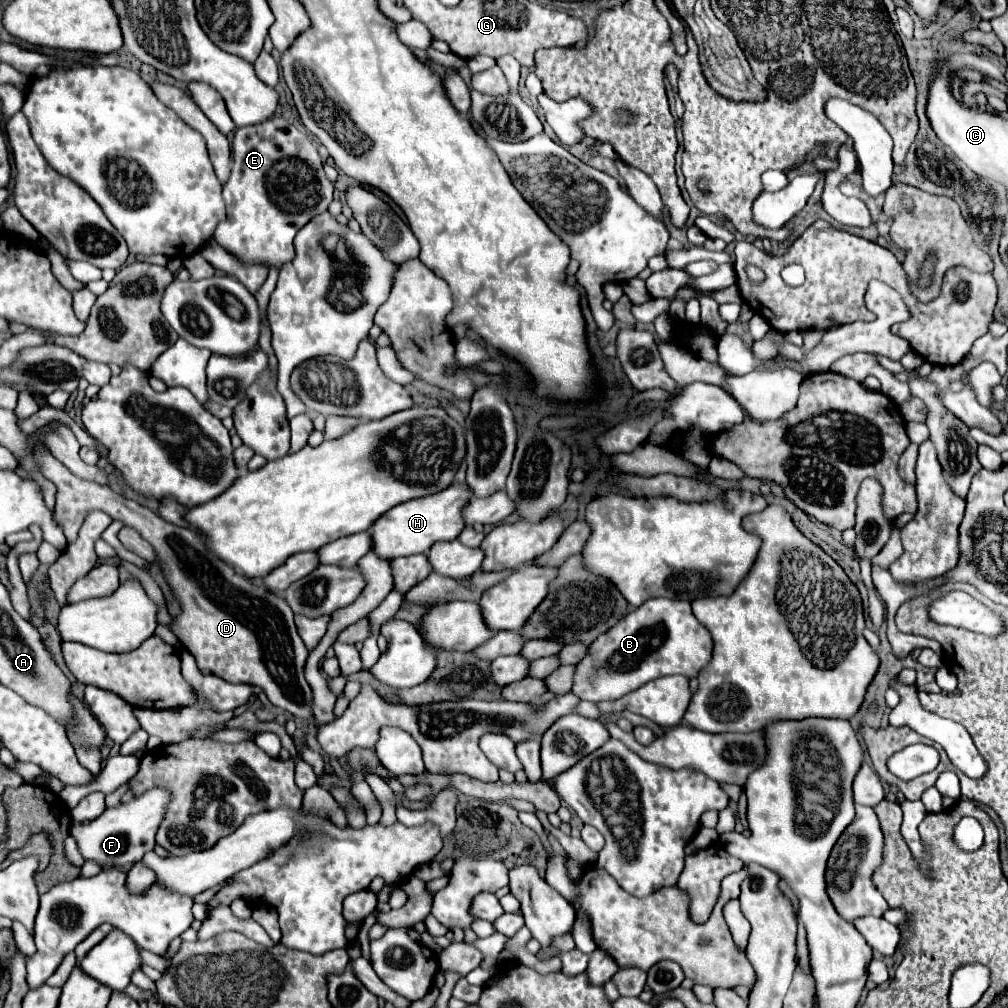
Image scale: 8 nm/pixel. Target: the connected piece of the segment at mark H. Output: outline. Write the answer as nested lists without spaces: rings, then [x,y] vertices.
[[[453,484],[443,492],[437,492],[433,496],[417,498],[411,502],[403,502],[383,516],[379,516],[373,526],[369,528],[373,546],[371,552],[375,552],[383,560],[393,560],[399,556],[413,556],[413,554],[425,554],[435,542],[441,540],[455,540],[459,532],[463,530],[461,520],[461,508],[465,506],[465,500],[469,500],[471,494],[465,484]]]

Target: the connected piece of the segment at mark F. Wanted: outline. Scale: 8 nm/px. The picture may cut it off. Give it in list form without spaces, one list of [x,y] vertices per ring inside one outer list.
[[[153,788],[141,796],[131,798],[129,802],[119,804],[117,808],[105,810],[99,818],[91,822],[71,820],[69,834],[75,838],[79,852],[85,860],[97,862],[101,868],[121,868],[125,864],[135,864],[141,860],[145,852],[155,846],[155,832],[165,816],[165,808],[169,804],[169,792],[163,788]]]

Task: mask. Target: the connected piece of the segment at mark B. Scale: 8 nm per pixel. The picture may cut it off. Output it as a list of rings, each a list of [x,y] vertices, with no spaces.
[[[651,598],[637,610],[619,620],[605,636],[599,636],[585,658],[575,666],[571,692],[581,700],[601,702],[621,698],[653,678],[681,674],[697,678],[709,664],[713,640],[709,630],[693,616],[691,604],[685,600]]]

